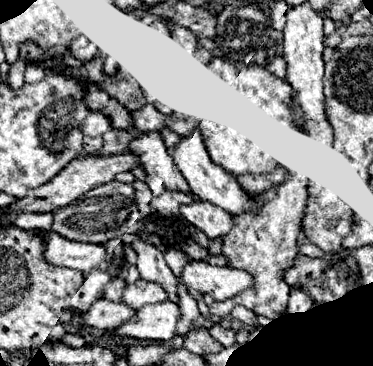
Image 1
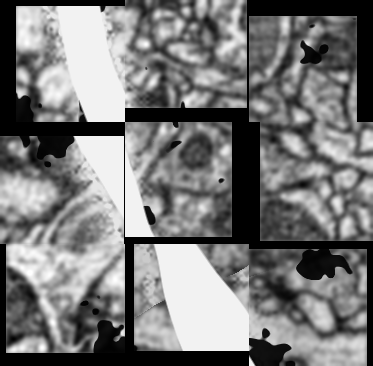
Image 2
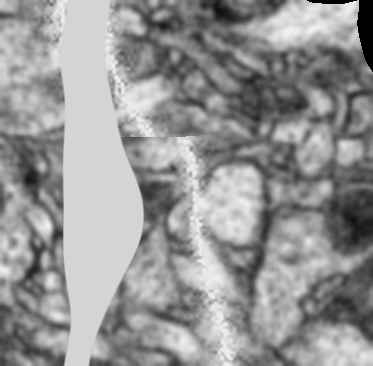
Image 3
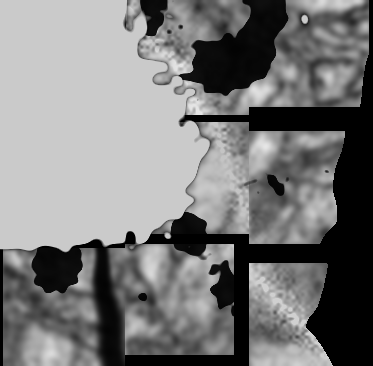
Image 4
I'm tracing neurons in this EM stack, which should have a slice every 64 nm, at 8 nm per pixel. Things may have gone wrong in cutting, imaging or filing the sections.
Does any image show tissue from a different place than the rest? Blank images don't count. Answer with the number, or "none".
2

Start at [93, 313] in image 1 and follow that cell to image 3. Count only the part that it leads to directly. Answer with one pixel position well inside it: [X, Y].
[28, 321]

